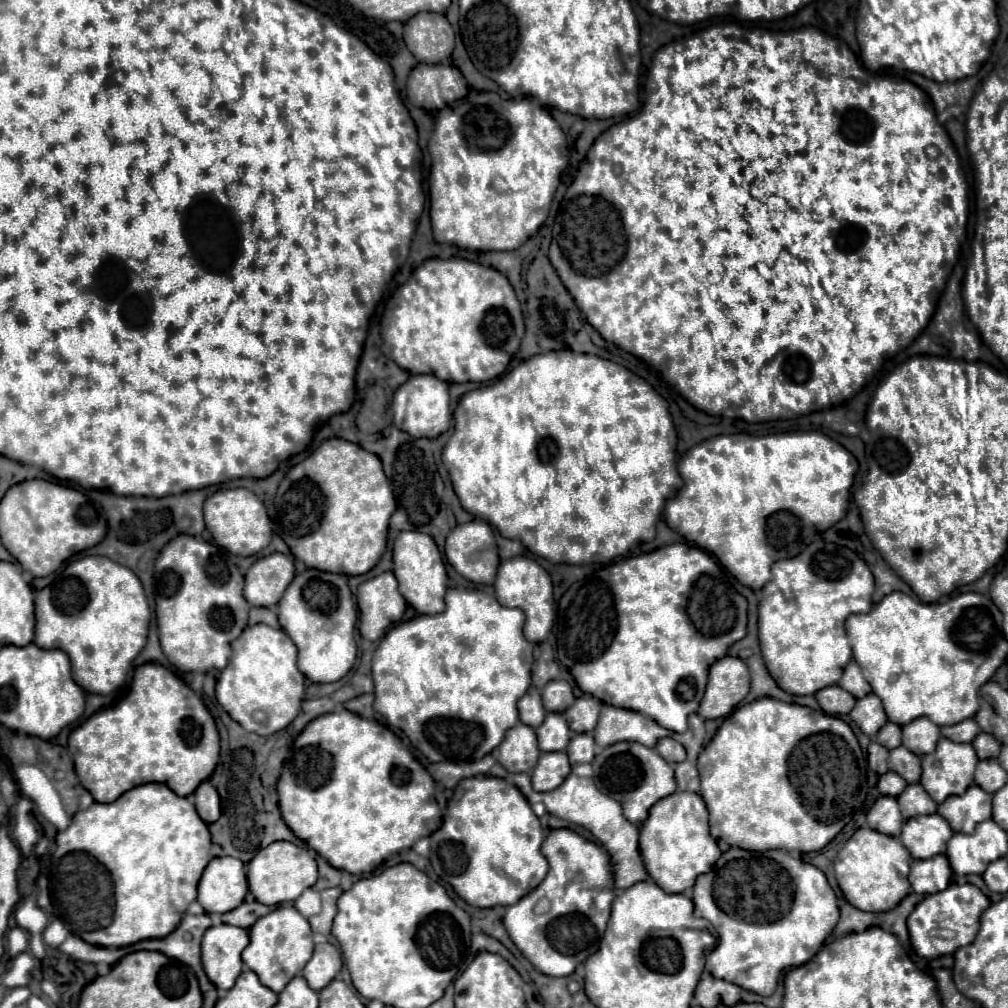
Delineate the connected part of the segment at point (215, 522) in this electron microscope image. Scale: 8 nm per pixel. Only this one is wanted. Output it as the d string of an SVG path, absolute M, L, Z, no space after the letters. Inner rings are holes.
M226 489L226 491L216 491L214 495L210 495L204 501L204 521L214 541L234 555L242 555L242 557L256 555L272 539L272 527L270 527L266 507L248 489Z

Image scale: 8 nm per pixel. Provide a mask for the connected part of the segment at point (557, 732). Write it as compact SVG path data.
M546 713L544 723L536 729L540 751L564 751L570 741L570 729L560 713Z

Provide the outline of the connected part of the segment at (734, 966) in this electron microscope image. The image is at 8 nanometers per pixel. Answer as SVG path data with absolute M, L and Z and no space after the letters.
M732 847L718 861L718 883L715 876L715 871L700 875L692 897L694 915L708 919L718 931L718 945L706 957L706 969L718 979L768 997L778 977L810 961L836 927L836 893L818 867L786 851L754 853Z

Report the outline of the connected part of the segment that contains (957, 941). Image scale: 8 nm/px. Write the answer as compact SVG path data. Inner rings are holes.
M950 883L948 889L944 889L942 893L926 895L924 901L920 901L912 915L908 917L912 949L926 959L952 955L958 947L970 945L974 941L980 927L980 915L988 907L990 907L988 897L976 885L970 883L964 885Z

